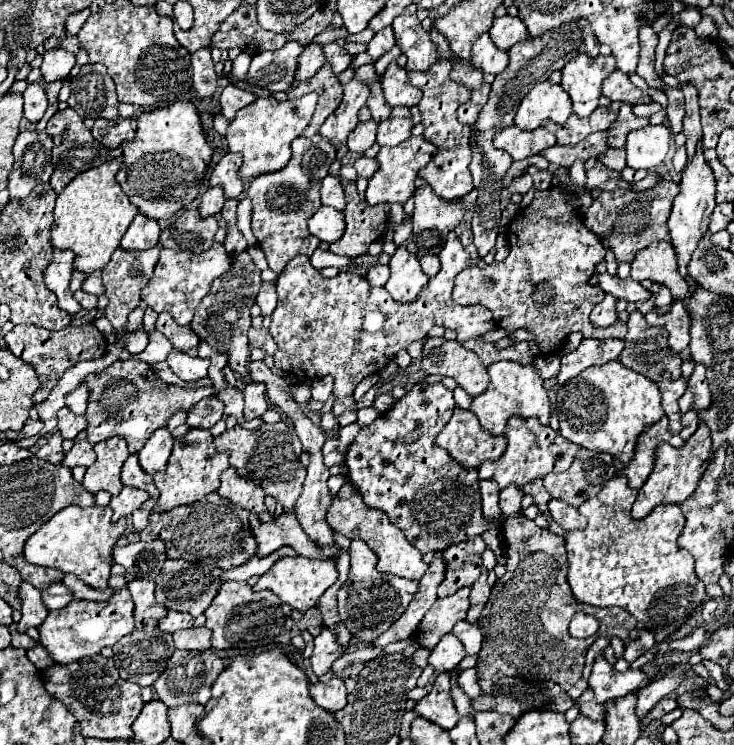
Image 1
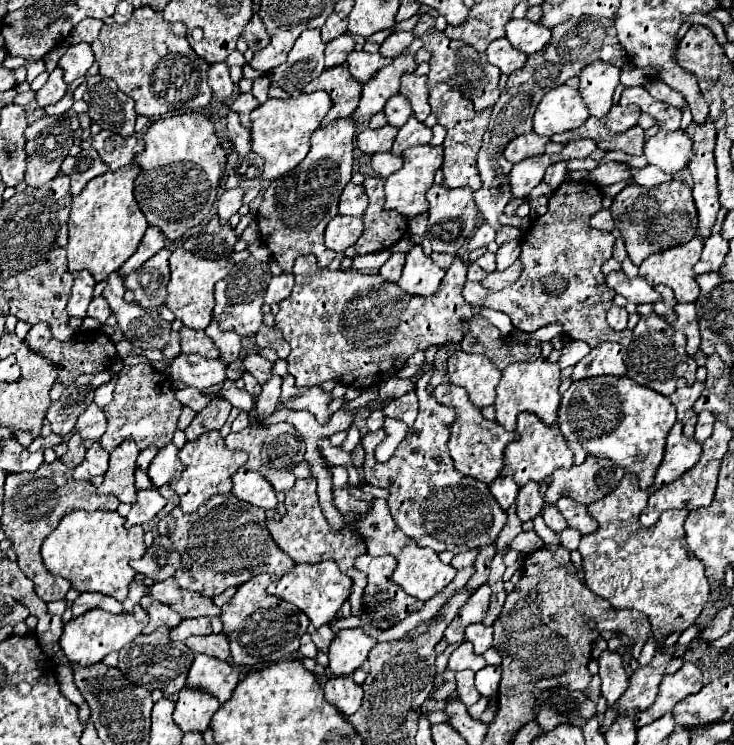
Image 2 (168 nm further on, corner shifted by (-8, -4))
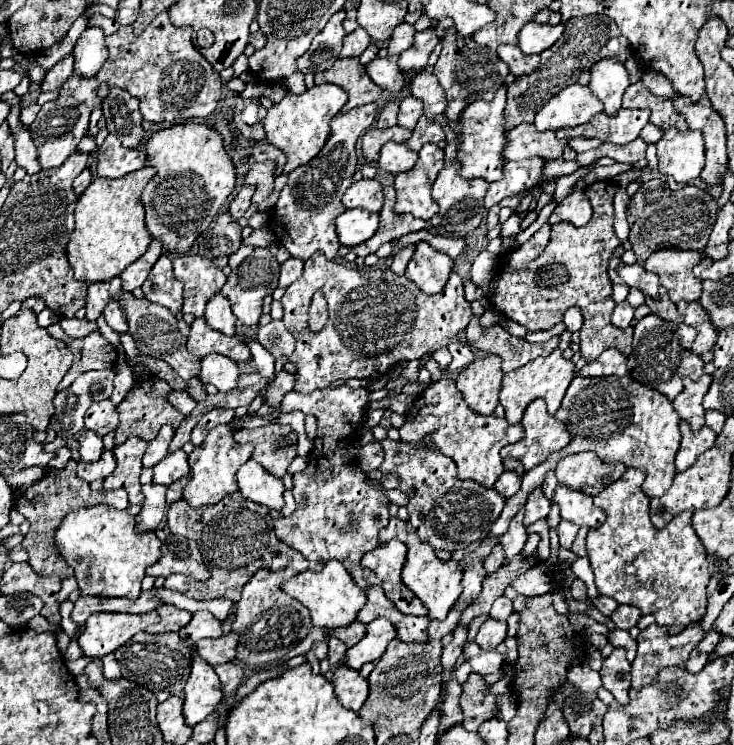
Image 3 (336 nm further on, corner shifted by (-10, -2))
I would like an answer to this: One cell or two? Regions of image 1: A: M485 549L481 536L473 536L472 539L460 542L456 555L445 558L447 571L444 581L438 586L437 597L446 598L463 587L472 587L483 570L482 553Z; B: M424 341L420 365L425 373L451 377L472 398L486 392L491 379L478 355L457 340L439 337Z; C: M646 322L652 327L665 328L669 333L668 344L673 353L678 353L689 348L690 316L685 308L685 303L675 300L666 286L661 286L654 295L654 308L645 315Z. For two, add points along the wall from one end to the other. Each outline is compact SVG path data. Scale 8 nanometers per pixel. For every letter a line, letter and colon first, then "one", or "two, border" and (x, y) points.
A: one
B: one
C: two, border (674, 299), (670, 308), (664, 313), (660, 313), (654, 308)

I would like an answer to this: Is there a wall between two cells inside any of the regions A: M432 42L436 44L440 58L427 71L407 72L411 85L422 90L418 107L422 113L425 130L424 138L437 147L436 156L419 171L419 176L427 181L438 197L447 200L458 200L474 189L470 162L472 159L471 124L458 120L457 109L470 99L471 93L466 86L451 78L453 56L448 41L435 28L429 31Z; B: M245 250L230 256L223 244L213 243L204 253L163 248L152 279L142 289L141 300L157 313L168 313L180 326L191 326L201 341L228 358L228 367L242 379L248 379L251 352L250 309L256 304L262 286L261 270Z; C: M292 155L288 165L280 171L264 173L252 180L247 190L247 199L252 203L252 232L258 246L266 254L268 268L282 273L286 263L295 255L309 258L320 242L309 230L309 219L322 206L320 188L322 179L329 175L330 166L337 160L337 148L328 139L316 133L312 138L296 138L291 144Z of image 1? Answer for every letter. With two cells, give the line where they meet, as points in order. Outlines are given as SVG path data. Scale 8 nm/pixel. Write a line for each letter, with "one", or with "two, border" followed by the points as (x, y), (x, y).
A: one
B: two, border (233, 256), (229, 267), (210, 284), (209, 290), (199, 301), (195, 308), (191, 325)
C: one

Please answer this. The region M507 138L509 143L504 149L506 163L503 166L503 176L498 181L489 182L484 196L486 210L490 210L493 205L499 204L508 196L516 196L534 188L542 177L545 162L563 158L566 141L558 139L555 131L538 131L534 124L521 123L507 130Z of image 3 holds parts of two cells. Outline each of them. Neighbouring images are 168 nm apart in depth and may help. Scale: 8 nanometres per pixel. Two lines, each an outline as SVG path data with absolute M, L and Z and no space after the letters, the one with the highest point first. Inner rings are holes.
M521 123L507 130L508 145L504 149L506 162L540 157L545 162L563 158L566 141L558 139L555 131L538 131L534 124Z
M530 157L517 162L506 162L503 166L502 179L489 182L484 196L484 206L490 210L502 199L516 196L523 191L534 188L542 177L545 161L540 157Z

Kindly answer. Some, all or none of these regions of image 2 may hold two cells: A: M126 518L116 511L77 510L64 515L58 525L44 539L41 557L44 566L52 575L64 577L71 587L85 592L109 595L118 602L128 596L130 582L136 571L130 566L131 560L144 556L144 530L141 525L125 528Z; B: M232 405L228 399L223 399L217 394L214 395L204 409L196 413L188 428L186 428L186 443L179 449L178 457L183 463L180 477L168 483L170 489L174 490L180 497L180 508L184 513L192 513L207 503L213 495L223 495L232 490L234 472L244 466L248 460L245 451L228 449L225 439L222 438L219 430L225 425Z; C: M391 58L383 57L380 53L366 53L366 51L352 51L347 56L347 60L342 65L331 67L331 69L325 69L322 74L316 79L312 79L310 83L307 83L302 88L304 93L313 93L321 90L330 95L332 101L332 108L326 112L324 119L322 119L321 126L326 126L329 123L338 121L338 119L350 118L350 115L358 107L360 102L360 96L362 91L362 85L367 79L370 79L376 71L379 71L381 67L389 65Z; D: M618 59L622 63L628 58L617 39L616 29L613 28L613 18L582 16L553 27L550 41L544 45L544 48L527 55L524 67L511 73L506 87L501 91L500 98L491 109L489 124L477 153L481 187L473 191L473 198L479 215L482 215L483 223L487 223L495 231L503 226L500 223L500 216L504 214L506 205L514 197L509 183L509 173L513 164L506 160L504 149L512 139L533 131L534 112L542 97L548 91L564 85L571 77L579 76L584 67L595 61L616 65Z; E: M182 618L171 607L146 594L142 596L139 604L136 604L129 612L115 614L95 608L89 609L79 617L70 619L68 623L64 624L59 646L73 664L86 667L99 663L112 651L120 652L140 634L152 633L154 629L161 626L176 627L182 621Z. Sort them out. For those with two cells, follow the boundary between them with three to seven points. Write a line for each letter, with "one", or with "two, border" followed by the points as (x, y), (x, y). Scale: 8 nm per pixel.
A: one
B: two, border (218, 430), (210, 429), (195, 439), (188, 441)
C: two, border (345, 62), (349, 73), (362, 84)
D: one
E: two, border (139, 603), (148, 615), (148, 622), (143, 627), (143, 633)

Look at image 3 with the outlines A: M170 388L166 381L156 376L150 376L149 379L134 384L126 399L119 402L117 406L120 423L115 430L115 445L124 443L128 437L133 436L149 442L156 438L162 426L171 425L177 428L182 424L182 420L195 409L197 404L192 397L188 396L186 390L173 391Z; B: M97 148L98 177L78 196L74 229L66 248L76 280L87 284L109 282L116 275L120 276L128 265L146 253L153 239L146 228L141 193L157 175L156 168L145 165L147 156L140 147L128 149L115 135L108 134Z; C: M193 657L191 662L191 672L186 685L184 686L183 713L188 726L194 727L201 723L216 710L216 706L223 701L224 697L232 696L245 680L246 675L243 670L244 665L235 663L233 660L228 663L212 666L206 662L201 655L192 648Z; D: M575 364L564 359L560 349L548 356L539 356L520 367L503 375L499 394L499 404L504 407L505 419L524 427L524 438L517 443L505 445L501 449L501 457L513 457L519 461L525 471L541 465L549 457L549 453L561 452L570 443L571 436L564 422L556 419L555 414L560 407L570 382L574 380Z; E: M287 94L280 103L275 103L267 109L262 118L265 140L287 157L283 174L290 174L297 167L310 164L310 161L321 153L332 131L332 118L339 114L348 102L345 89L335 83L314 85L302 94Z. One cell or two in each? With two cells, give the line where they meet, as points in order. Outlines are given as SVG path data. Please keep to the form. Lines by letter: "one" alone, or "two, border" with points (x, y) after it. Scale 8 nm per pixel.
A: two, border (171, 390), (167, 394), (167, 400), (185, 415)
B: two, border (145, 165), (117, 178), (98, 177)
C: two, border (214, 666), (213, 670), (218, 677), (218, 683), (225, 696)
D: two, border (554, 416), (546, 409), (545, 403), (538, 397), (523, 411), (520, 419), (521, 422)
E: one

